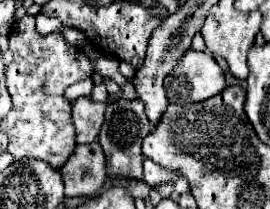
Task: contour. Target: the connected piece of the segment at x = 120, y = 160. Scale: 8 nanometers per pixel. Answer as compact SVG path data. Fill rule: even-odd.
M136 99L136 101L116 101L116 103L106 107L104 125L102 125L102 131L98 135L98 143L100 143L100 147L106 155L110 177L126 177L126 179L134 179L134 181L144 179L140 145L150 131L152 129L150 129L148 117L144 113L144 103L140 103L140 99Z

